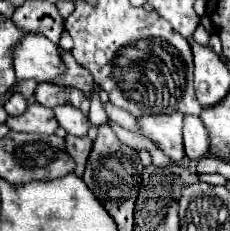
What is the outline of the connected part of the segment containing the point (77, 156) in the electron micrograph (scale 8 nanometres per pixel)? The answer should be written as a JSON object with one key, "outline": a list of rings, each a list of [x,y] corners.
{"outline":[[[66,135],[66,151],[68,151],[68,155],[74,159],[74,163],[76,163],[74,173],[76,173],[78,177],[82,177],[82,173],[84,173],[86,159],[88,159],[88,155],[90,155],[90,149],[92,149],[92,141],[90,141],[88,137]]]}

